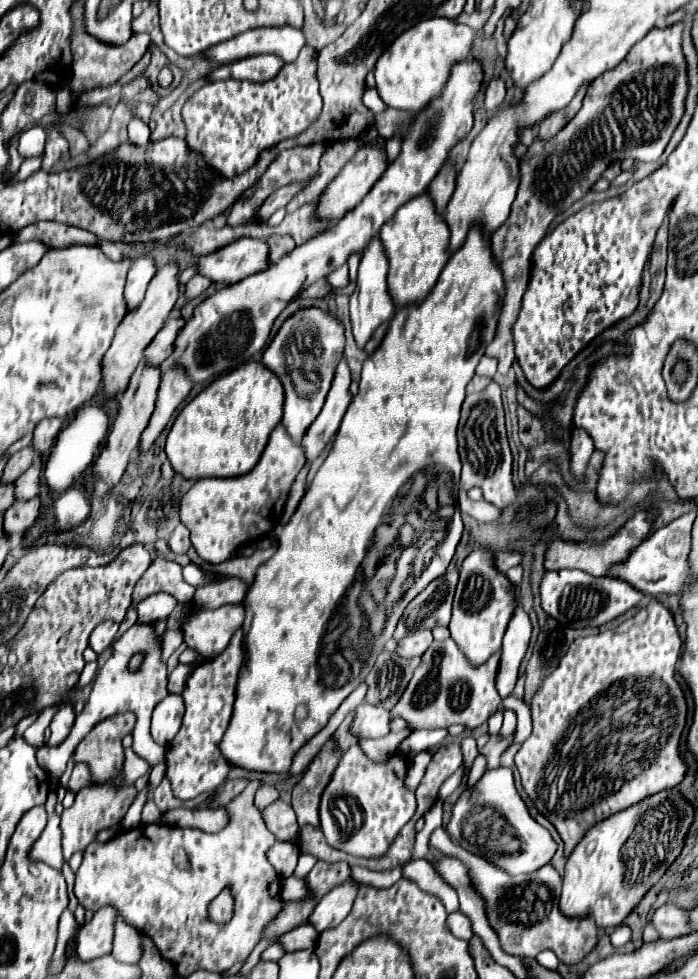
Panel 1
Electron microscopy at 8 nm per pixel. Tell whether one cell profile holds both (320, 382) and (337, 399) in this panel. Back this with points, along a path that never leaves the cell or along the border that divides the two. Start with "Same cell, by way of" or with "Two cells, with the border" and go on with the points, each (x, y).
Two cells, with the border (300, 444), (305, 431), (321, 412), (331, 388), (338, 362), (341, 362), (344, 358)

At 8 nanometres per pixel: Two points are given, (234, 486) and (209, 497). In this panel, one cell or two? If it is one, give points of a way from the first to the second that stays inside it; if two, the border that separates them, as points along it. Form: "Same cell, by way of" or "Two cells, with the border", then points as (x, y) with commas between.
Same cell, by way of (219, 487)

